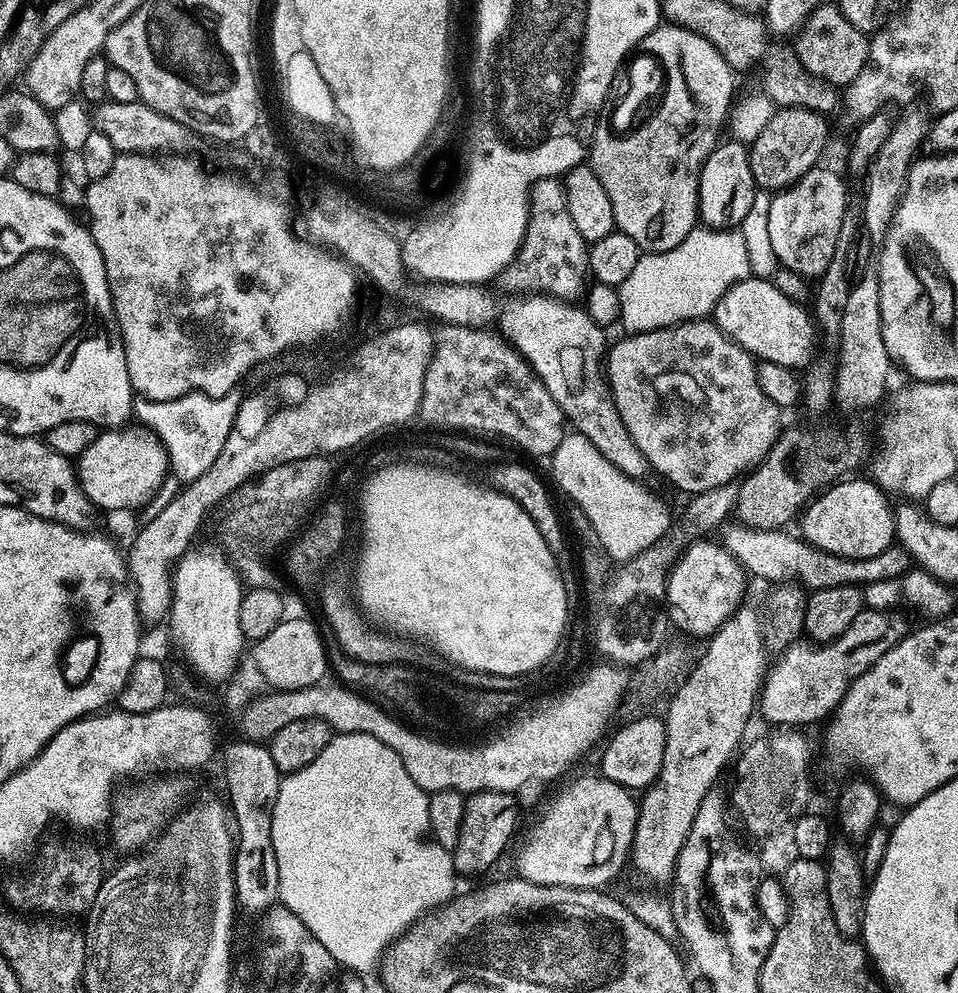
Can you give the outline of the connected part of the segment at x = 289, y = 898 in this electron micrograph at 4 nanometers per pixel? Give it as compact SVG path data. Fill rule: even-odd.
M361 732L333 735L310 766L281 779L270 826L274 858L278 858L278 900L330 950L341 969L356 974L373 971L389 944L420 917L453 899L458 873L451 851L438 846L430 835L428 798L386 742Z

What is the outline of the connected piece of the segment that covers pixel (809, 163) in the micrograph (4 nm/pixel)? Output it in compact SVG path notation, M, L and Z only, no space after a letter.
M777 107L774 118L748 148L750 170L757 189L783 190L821 163L820 155L828 144L828 124L823 115L805 108Z

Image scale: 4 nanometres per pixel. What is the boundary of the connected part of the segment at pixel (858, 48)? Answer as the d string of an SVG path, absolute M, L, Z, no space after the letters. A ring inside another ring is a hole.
M825 2L818 10L814 10L794 41L794 51L802 66L806 66L810 74L837 86L854 82L868 61L869 37L858 30L858 26L854 26L846 14L842 14L840 5L836 2Z

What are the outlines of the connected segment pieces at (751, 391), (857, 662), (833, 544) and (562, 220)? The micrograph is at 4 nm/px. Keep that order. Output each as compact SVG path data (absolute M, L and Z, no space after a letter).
M708 318L683 320L682 323L669 328L655 328L649 332L634 332L625 335L625 337L625 340L618 341L616 345L613 343L607 349L608 376L606 375L606 383L611 389L612 400L616 404L618 414L621 415L630 438L633 439L638 450L649 460L653 473L661 472L674 487L681 488L682 491L688 492L687 494L695 494L702 490L710 490L713 486L731 483L749 466L755 466L763 460L764 455L771 450L772 443L776 441L777 436L782 431L782 423L780 424L782 412L774 402L770 402L770 398L766 398L766 394L762 394L762 386L758 386L758 374L756 373L757 361L742 346L734 343L715 322Z
M865 607L838 638L823 642L807 638L794 641L777 658L776 665L767 669L758 697L758 716L769 720L772 726L803 726L827 719L842 702L848 687L905 634L906 628L900 625L896 614Z
M845 478L819 493L803 509L799 517L799 535L815 548L846 558L874 558L882 550L893 547L896 527L892 517L894 508L879 484L868 480Z
M556 178L539 180L532 185L528 197L528 225L524 241L520 243L515 258L504 269L502 281L518 294L545 293L561 300L575 301L575 296L586 288L584 276L586 280L589 275L588 246L589 241L578 234L578 226L574 226L574 218L570 218L563 183Z

